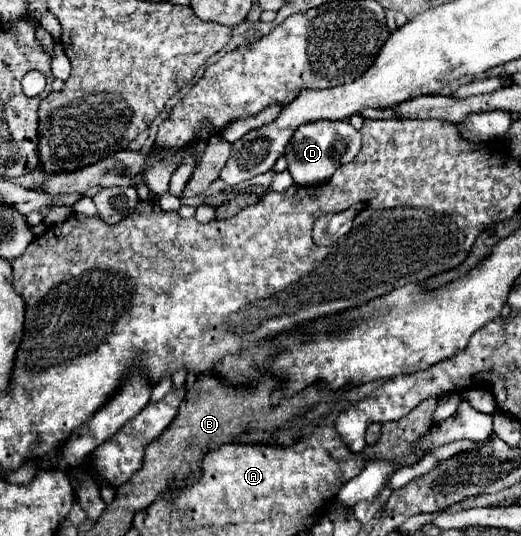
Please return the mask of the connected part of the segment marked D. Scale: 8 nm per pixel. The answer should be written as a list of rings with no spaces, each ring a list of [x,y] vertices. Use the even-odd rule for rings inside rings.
[[[345,120],[307,122],[295,130],[293,138],[285,148],[287,170],[291,172],[293,182],[299,186],[325,184],[325,180],[329,180],[339,166],[349,164],[359,154],[359,150],[361,150],[361,134],[349,122]]]

